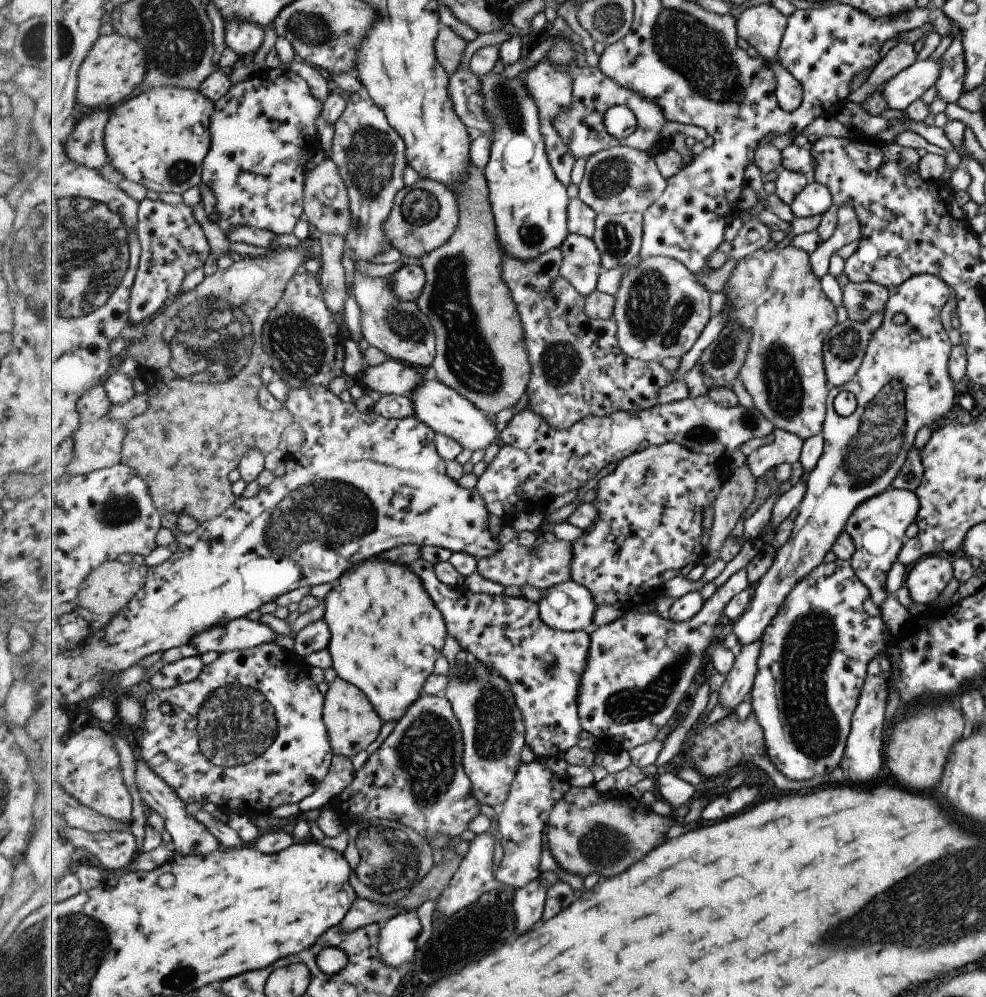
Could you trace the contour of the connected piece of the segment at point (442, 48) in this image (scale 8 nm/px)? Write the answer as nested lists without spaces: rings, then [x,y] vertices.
[[[441,26],[436,40],[436,56],[450,76],[460,70],[465,48],[467,40],[459,36],[459,32],[451,30],[449,26]]]

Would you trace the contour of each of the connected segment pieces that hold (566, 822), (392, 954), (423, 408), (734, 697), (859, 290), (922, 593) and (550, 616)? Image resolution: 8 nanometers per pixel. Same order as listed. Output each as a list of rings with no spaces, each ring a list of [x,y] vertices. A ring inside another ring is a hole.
[[[593,785],[571,786],[568,794],[555,804],[548,820],[546,837],[554,864],[572,875],[584,877],[593,872],[601,872],[605,876],[617,876],[625,872],[655,846],[659,846],[669,832],[672,825],[670,818],[655,811],[652,813],[641,814],[628,806],[624,799],[605,797]]]
[[[413,911],[399,914],[381,929],[379,955],[389,968],[400,969],[403,964],[413,962],[419,936],[423,931],[420,916]]]
[[[434,375],[425,376],[423,384],[413,392],[411,400],[413,400],[415,412],[421,422],[428,424],[436,433],[439,432],[439,434],[457,440],[462,448],[474,453],[477,450],[490,450],[489,446],[493,442],[499,443],[500,432],[491,422],[489,415],[477,408],[473,401],[465,398],[460,392],[443,384]]]
[[[755,640],[747,646],[737,648],[735,664],[719,688],[721,706],[733,712],[743,700],[751,695],[759,672],[761,648],[763,648],[761,640]]]
[[[871,281],[848,282],[841,290],[846,318],[853,322],[866,322],[871,314],[881,312],[888,297],[887,287]]]
[[[939,555],[921,557],[907,572],[905,588],[913,600],[929,606],[952,579],[952,562]]]
[[[573,579],[543,591],[539,604],[541,618],[551,628],[569,632],[587,630],[599,608],[593,593]]]

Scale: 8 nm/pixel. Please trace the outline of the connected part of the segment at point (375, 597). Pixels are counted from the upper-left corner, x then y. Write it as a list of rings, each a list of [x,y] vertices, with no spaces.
[[[378,557],[369,558],[365,562],[359,562],[357,566],[353,566],[351,570],[345,572],[338,580],[338,585],[328,592],[323,600],[325,601],[326,608],[324,619],[329,624],[332,634],[328,650],[332,653],[333,667],[337,672],[337,676],[346,680],[349,684],[357,685],[357,688],[360,688],[369,697],[369,700],[372,700],[373,706],[380,713],[384,722],[389,722],[389,720],[398,722],[407,714],[409,707],[419,699],[421,690],[424,690],[429,677],[435,672],[437,658],[443,656],[443,646],[445,646],[445,640],[447,640],[447,635],[449,635],[444,613],[437,608],[437,604],[433,602],[432,596],[429,596],[429,592],[427,592],[427,588],[425,588],[425,584],[423,584],[420,576],[415,574],[410,566],[395,564],[395,562],[389,562],[389,560],[379,560]]]

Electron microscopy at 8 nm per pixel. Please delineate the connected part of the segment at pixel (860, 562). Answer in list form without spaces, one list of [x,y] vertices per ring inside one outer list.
[[[891,488],[861,503],[845,524],[844,531],[851,538],[854,546],[853,554],[848,560],[849,564],[855,570],[859,582],[867,588],[869,598],[877,608],[887,598],[885,592],[887,571],[897,558],[897,553],[905,541],[903,535],[905,528],[914,522],[917,510],[919,510],[919,501],[914,492]]]

